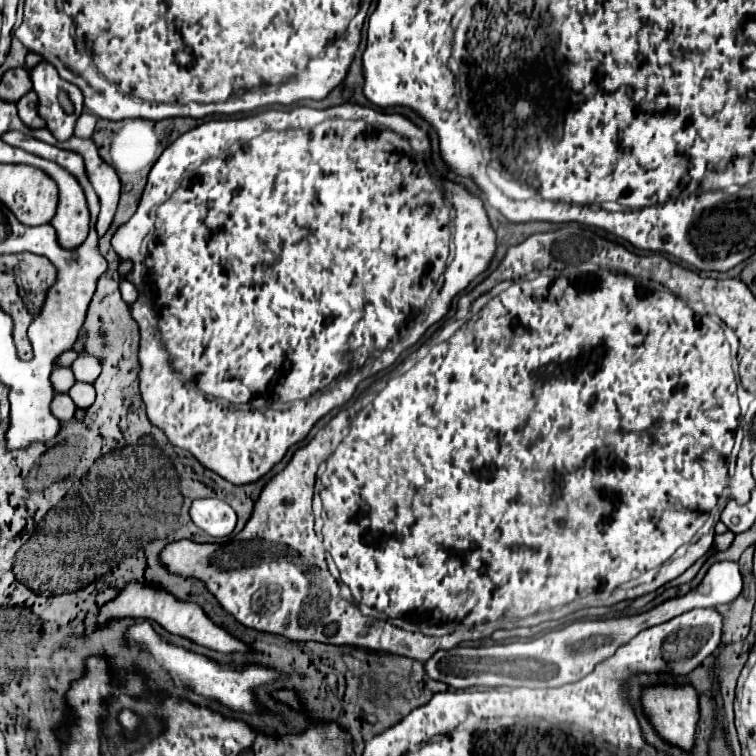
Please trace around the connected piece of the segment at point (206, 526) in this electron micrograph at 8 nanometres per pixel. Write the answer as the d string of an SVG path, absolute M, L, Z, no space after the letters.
M211 498L193 500L189 514L197 528L205 530L209 536L215 538L229 536L237 524L235 510L223 500L211 500Z

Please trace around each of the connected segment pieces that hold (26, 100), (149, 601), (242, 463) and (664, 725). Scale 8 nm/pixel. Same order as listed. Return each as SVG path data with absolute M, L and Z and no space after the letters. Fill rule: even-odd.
M33 90L27 92L17 102L17 110L19 110L19 118L23 120L25 126L29 126L29 128L43 128L45 126L45 120L37 112L37 94Z
M125 586L123 594L119 594L119 598L115 598L115 602L111 602L111 606L107 606L107 610L103 610L103 624L109 618L121 618L121 616L135 616L135 618L159 622L167 632L187 636L189 640L203 644L211 650L219 650L219 652L243 652L243 650L247 650L239 640L229 636L223 628L215 626L203 614L201 606L195 606L191 602L175 602L175 598L171 598L171 594L163 594L163 590L159 590L155 586Z
M341 104L327 110L313 110L302 106L269 109L239 120L209 120L185 132L165 148L165 152L149 172L149 180L137 212L129 222L119 226L111 244L119 258L131 258L135 264L127 274L127 280L131 280L139 290L139 298L131 306L131 314L141 328L141 396L147 406L147 416L157 428L167 434L167 438L175 446L189 450L199 462L203 462L203 466L215 470L219 476L233 484L249 484L259 480L285 456L289 446L301 442L309 434L309 430L321 416L337 406L343 406L353 396L361 380L391 366L399 358L399 354L405 348L413 346L431 324L441 320L447 314L451 300L489 266L495 254L495 232L489 224L483 202L477 196L469 194L463 184L449 180L443 183L445 193L451 197L451 204L455 208L455 218L453 213L452 219L452 226L455 222L455 234L451 234L450 241L454 243L455 240L455 258L448 263L443 262L447 258L447 252L441 252L439 244L443 244L441 234L449 222L449 214L441 190L435 186L423 164L423 154L429 152L430 140L427 140L427 134L423 134L413 122L399 114L385 114L357 104ZM153 206L159 206L155 220L151 216ZM151 230L153 234L151 242L147 244L147 252L141 252L143 238ZM439 276L443 276L443 284L439 286L439 292L431 296ZM181 314L191 314L195 322L183 320L189 316Z
M657 686L657 688L647 688L643 692L643 708L645 714L649 716L651 724L655 726L655 730L659 732L659 736L663 740L667 740L669 744L681 746L683 750L691 750L693 746L693 734L695 734L695 724L699 720L699 706L697 706L697 692L691 686L683 686L683 688L665 688L665 686Z

